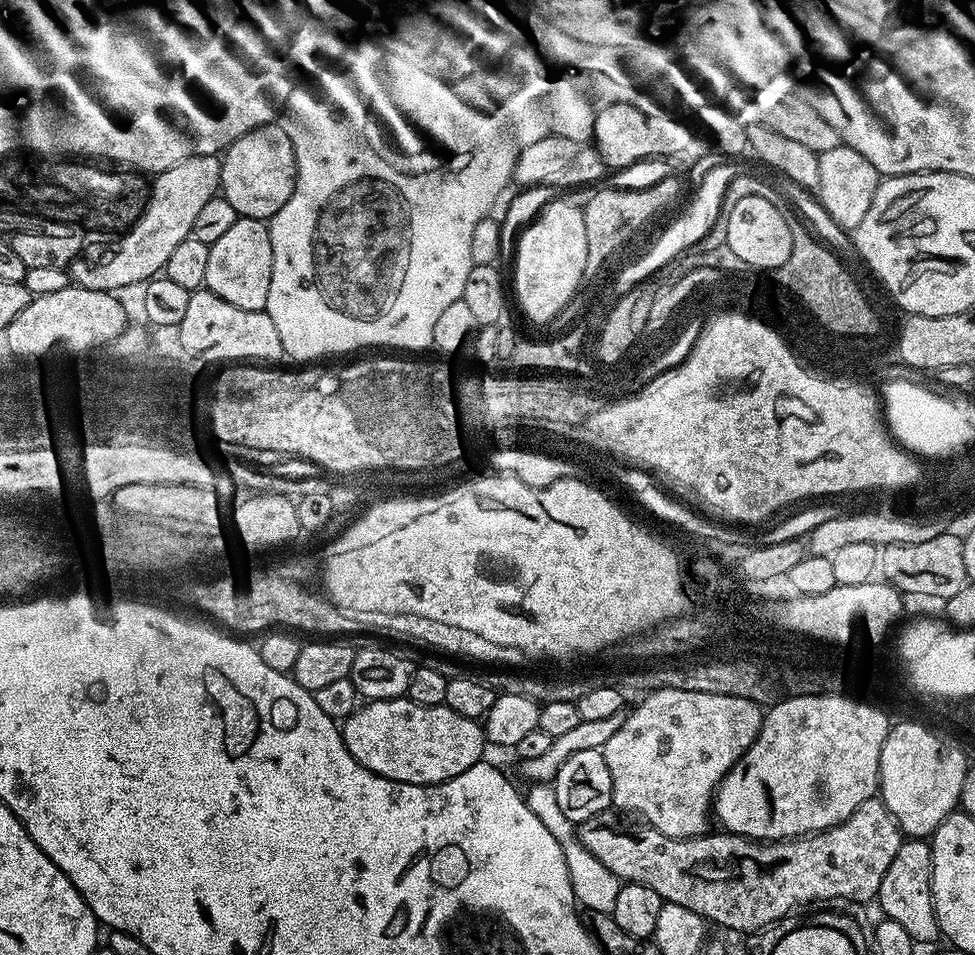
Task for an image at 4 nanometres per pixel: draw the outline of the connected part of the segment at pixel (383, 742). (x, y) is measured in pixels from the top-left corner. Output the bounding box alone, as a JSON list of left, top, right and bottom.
[342,698,486,784]

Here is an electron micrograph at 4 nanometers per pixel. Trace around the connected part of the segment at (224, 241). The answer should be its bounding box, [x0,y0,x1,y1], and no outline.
[204,216,274,311]

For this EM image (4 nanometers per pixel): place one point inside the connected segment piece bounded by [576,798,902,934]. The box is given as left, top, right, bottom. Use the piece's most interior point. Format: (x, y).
(744, 885)

